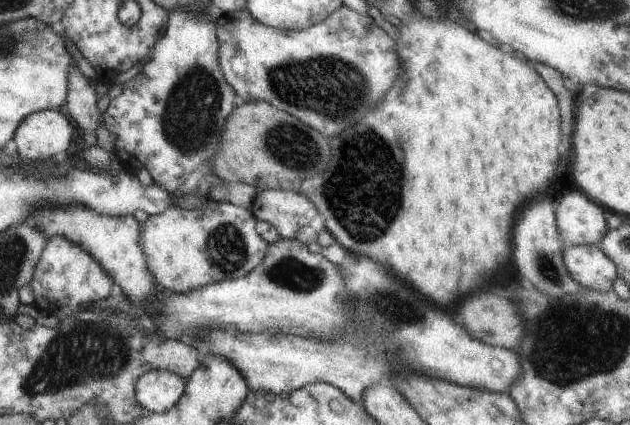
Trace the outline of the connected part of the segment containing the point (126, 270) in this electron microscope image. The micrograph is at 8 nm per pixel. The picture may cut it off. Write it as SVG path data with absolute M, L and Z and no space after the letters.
M69 205L69 207L57 207L57 209L39 209L37 213L31 213L26 222L30 226L42 229L45 240L61 235L67 241L73 241L75 245L85 249L131 303L137 303L137 301L145 303L145 299L155 301L151 297L155 297L153 289L158 285L146 268L145 257L139 245L139 223L134 219L133 214L105 217L105 215L93 213L91 209Z

